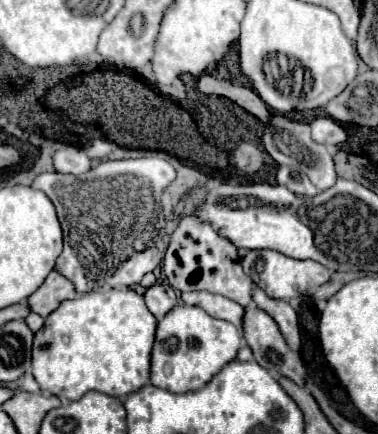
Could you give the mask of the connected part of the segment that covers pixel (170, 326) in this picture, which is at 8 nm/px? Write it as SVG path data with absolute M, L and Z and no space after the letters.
M176 305L162 321L158 321L150 381L170 393L196 391L204 387L220 371L220 367L236 359L240 343L242 335L232 323L214 319L200 307Z

